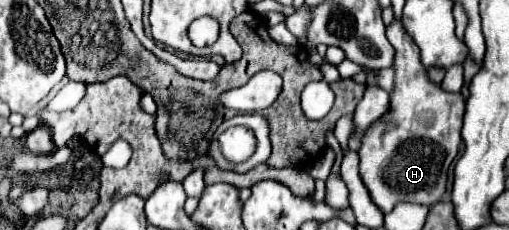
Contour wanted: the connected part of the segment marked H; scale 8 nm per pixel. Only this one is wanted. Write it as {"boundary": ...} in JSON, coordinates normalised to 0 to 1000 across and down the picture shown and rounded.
{"boundary":[[[772,87],[760,113],[760,165],[780,226],[768,470],[717,574],[705,652],[709,783],[752,930],[764,930],[780,878],[823,878],[839,896],[862,878],[874,843],[878,739],[902,661],[906,522],[914,487],[906,409],[870,400],[862,365],[839,339],[823,261],[823,209],[807,157],[800,157],[788,87]]]}

